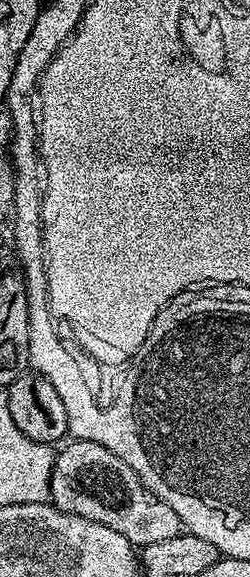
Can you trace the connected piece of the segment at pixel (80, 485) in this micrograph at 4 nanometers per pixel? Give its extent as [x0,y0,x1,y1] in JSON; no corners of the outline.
[49,440,183,547]

